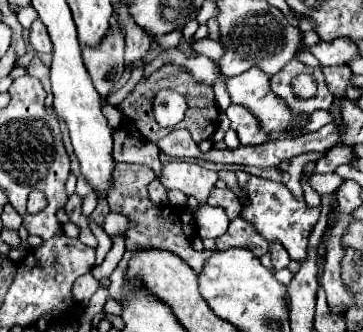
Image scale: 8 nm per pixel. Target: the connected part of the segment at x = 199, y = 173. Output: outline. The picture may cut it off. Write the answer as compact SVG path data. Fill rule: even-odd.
M176 161L162 167L160 181L168 189L180 189L186 195L194 195L200 203L207 204L208 195L218 179L218 173L204 169L194 161Z

